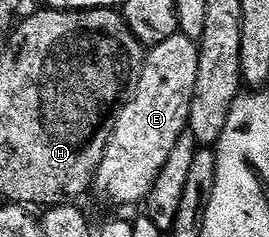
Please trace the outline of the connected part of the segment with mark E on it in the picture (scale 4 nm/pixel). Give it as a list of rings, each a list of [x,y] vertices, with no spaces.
[[[181,33],[168,37],[168,41],[160,41],[160,45],[145,52],[138,83],[128,102],[122,106],[114,132],[104,149],[104,161],[100,161],[98,172],[94,174],[93,190],[98,191],[100,198],[118,207],[130,207],[133,203],[141,204],[150,194],[156,177],[160,177],[160,169],[164,169],[164,161],[168,161],[168,153],[172,153],[172,145],[176,145],[182,132],[187,130],[192,93],[196,89],[196,69],[200,69],[197,42]]]

